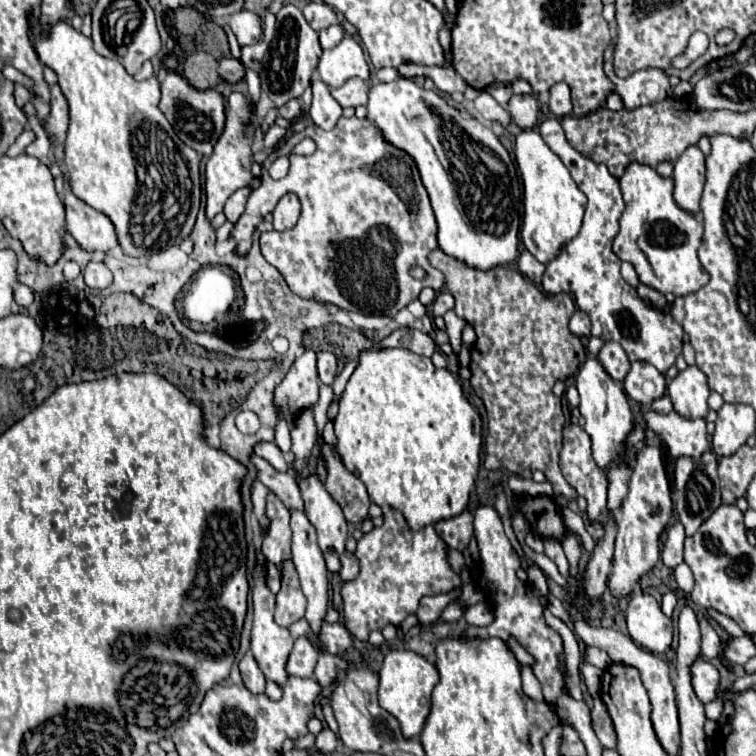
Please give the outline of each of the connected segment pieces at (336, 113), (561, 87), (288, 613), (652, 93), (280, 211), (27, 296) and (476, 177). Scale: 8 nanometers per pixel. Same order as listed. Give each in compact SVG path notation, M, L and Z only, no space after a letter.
M318 78L312 84L312 92L314 92L312 104L310 104L312 122L322 130L332 130L336 126L338 118L342 116L340 104L336 104L336 100L330 94L330 88Z
M560 82L560 84L554 84L550 88L550 110L554 116L562 118L562 116L568 116L572 112L572 96L570 96L570 88L568 84Z
M290 560L282 564L282 572L284 572L284 580L282 580L282 590L276 596L274 620L276 620L276 624L288 628L290 624L294 624L296 620L300 620L304 616L306 596L302 594L296 568Z
M604 62L604 72L616 84L614 92L620 94L628 110L644 106L644 104L654 104L654 102L674 96L670 78L662 68L646 68L646 70L630 74L628 78L618 78L614 74L612 62Z
M284 194L276 206L276 210L272 212L274 214L274 230L288 230L288 228L294 228L294 224L298 222L300 218L300 212L302 212L302 206L300 206L300 200L296 194Z
M16 284L16 288L14 288L14 300L16 300L18 306L28 308L32 304L32 300L34 300L34 294L32 294L32 290L28 286Z
M406 78L388 84L378 82L370 86L368 120L376 124L388 144L404 150L416 162L422 184L428 190L438 220L438 246L448 256L454 256L478 270L504 266L518 258L522 188L508 150L500 144L496 134L484 122L450 106L434 90L416 86Z

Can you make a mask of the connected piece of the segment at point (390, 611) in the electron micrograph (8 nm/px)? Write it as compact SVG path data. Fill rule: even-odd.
M398 510L386 512L382 526L358 540L354 554L360 560L360 574L342 584L340 594L344 600L344 626L348 632L358 640L368 642L372 630L382 630L386 624L400 626L406 616L416 614L418 602L424 596L446 594L458 588L460 576L452 572L446 552L448 546L436 536L432 524L414 532ZM390 558L398 558L398 566L392 566L392 562L388 562Z

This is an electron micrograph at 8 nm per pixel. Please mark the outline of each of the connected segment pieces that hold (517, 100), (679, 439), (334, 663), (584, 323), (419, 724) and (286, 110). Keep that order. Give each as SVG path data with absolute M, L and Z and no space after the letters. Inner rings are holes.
M514 94L508 102L508 112L520 128L532 128L538 120L540 106L532 94L522 94L522 96Z
M644 408L642 418L646 422L646 428L664 440L672 458L678 456L700 458L702 452L710 450L704 418L688 420L674 410L668 414L660 414L652 408Z
M320 654L318 666L314 670L314 676L316 676L316 680L320 684L326 684L328 686L336 678L338 670L346 670L346 668L348 668L348 664L342 658L332 656L332 654Z
M582 310L574 312L574 316L570 318L570 332L576 336L580 336L580 334L588 336L590 334L590 318L586 312L582 312Z
M390 650L380 668L380 688L378 702L384 710L394 714L402 726L406 738L414 738L422 732L426 718L430 714L432 690L438 682L438 670L424 656L412 650Z
M290 100L290 102L288 102L288 104L284 104L278 112L280 112L280 116L282 116L282 118L294 120L294 118L298 118L298 116L300 116L300 104L298 104L298 100Z

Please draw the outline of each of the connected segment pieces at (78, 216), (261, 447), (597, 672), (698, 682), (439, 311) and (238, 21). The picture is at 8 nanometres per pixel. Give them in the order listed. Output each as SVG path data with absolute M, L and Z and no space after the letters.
M68 186L64 194L64 206L68 206L66 228L84 250L106 254L108 250L118 246L112 220L108 220L108 216L104 216L102 212L96 212L94 208L78 200Z
M260 442L260 444L256 444L254 452L260 458L264 458L266 462L270 462L278 472L286 472L288 470L288 462L286 462L284 454L280 452L280 448L274 442Z
M584 660L582 666L580 666L580 672L582 672L582 678L584 678L584 682L586 682L590 694L592 694L592 696L598 696L598 692L600 692L600 676L602 676L602 670L596 668L596 666L592 666L592 664L588 664L588 662Z
M700 658L700 660L696 660L696 664L692 664L690 672L692 672L692 686L694 686L696 696L704 704L714 700L716 698L716 690L718 690L718 682L720 682L718 670L710 662Z
M442 290L442 292L438 292L438 296L436 296L436 300L434 300L434 304L432 304L432 314L434 316L444 316L448 310L452 310L454 308L454 298L452 298L452 294L448 292L448 290Z
M240 10L236 12L236 16L228 18L228 24L232 28L232 32L238 38L238 44L254 44L262 38L262 22L260 16L250 12L250 10Z

